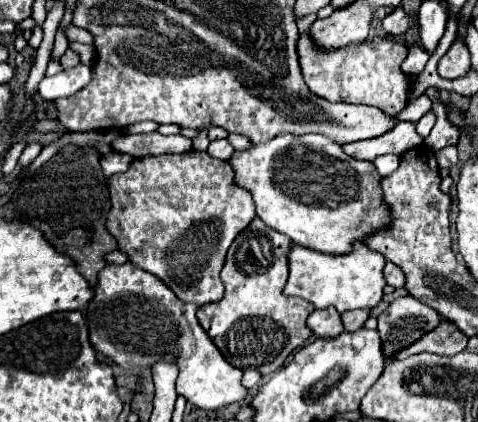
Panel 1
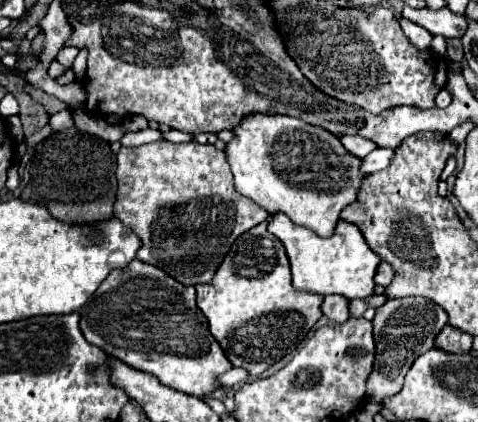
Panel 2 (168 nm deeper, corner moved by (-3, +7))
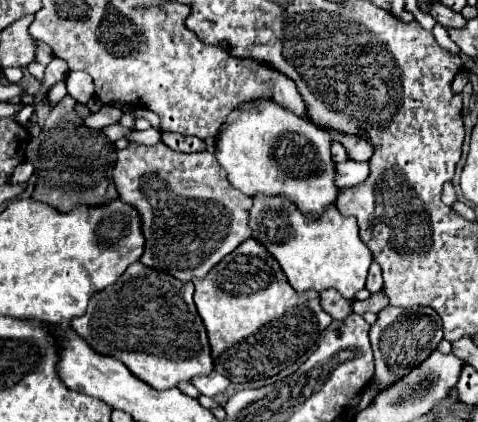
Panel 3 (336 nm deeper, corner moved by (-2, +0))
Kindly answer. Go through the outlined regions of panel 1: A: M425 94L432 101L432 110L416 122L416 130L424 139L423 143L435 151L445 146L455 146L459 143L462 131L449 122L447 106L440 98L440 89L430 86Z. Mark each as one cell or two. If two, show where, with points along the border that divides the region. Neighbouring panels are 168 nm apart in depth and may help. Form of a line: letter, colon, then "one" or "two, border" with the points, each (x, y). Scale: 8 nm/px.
A: two, border (432, 109), (435, 121), (428, 134), (423, 138)

